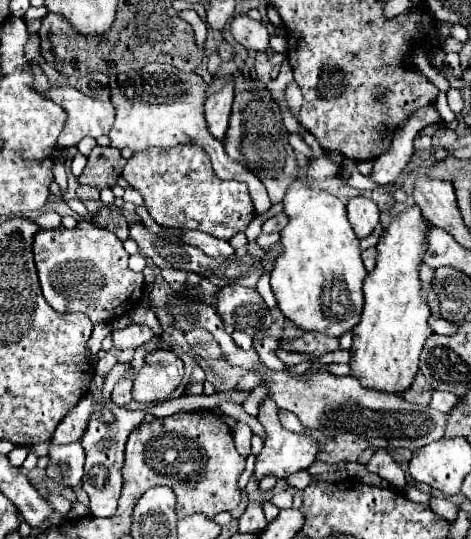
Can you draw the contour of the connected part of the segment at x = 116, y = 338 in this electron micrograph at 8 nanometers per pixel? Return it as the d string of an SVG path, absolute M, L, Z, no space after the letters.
M129 324L123 330L113 330L111 336L113 336L113 346L117 350L127 350L127 348L135 350L135 348L143 346L145 342L149 342L153 338L153 332L147 326Z

